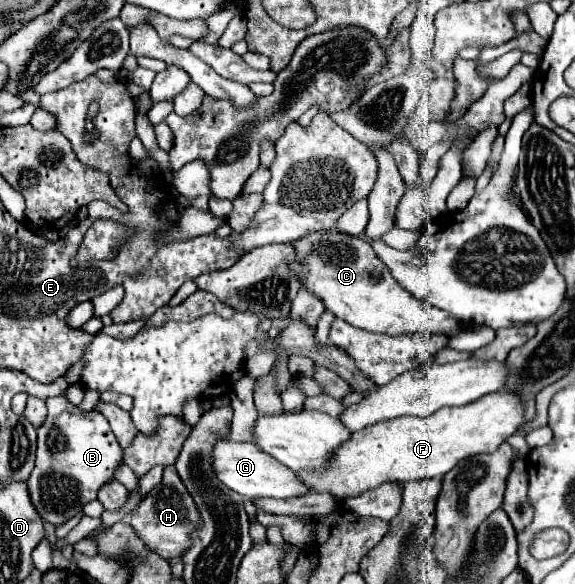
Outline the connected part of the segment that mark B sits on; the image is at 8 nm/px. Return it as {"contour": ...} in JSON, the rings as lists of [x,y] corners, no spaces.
{"contour":[[[66,392],[48,398],[48,416],[38,428],[36,466],[28,478],[28,490],[44,522],[64,524],[82,512],[82,506],[96,498],[98,490],[112,482],[124,460],[124,448],[116,442],[108,420],[92,410],[84,412],[68,402]]]}

